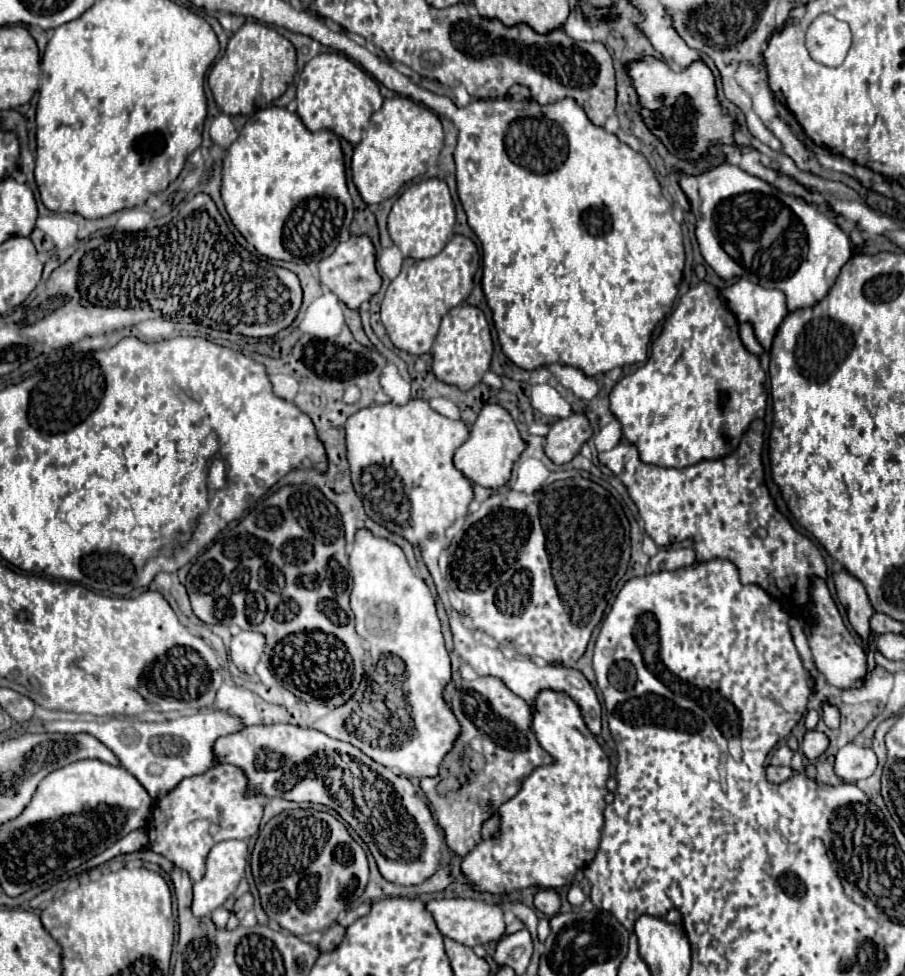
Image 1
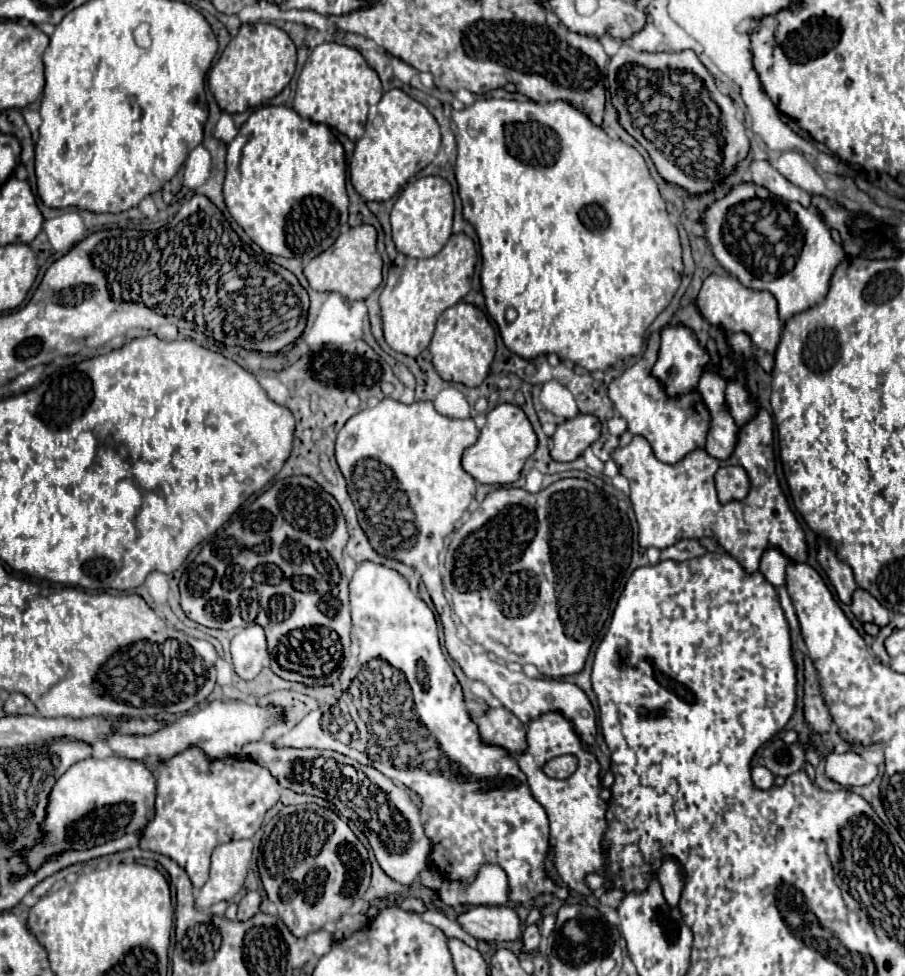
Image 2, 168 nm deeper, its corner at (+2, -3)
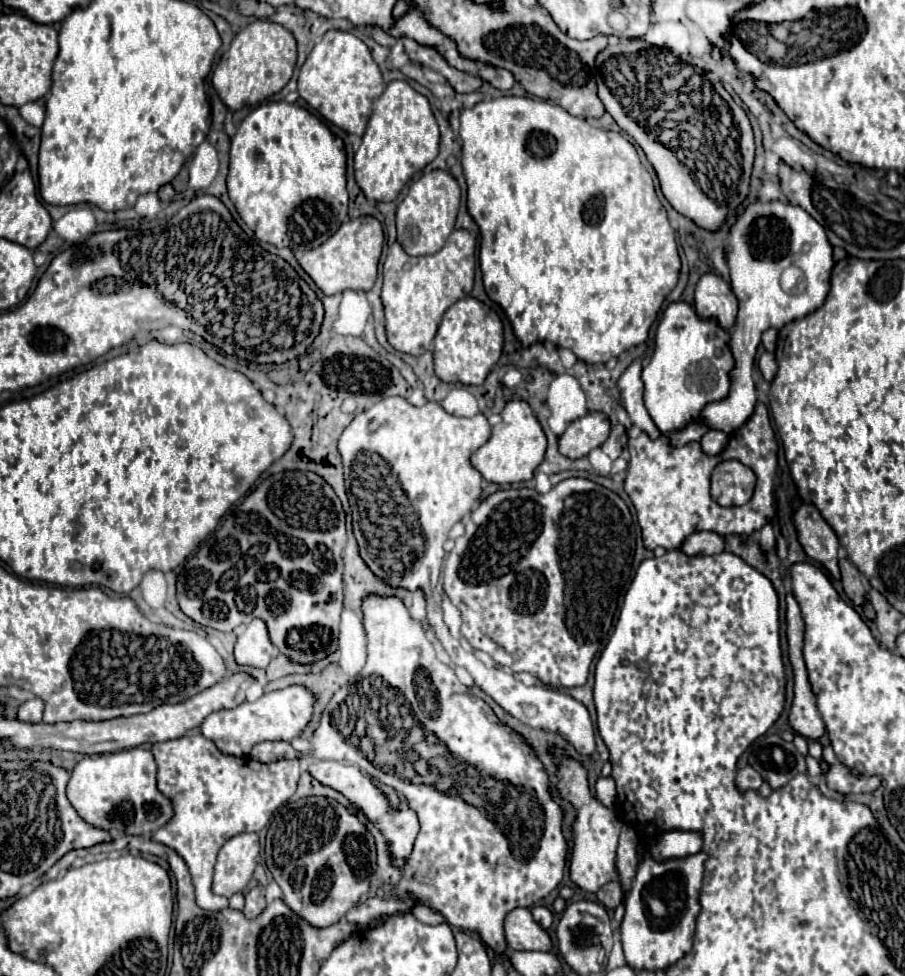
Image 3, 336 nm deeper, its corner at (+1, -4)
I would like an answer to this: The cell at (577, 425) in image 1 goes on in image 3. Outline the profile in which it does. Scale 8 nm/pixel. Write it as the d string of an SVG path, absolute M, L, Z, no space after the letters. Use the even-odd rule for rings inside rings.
M587 413L585 417L573 421L559 437L559 453L569 459L581 459L591 449L603 445L609 429L605 413Z

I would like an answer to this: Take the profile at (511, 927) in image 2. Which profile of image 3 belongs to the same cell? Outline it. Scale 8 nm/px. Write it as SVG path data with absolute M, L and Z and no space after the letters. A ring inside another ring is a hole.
M513 909L505 917L505 939L513 951L549 951L551 939L535 921L529 909Z

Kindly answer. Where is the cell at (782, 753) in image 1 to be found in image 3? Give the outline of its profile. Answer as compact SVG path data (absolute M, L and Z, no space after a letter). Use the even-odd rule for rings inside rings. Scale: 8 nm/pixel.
M763 735L749 747L749 765L761 773L771 789L783 787L797 773L807 773L805 757L793 743L783 741L779 735Z

